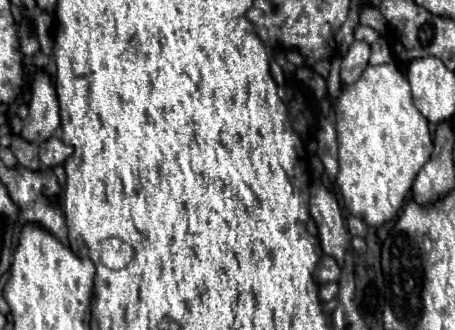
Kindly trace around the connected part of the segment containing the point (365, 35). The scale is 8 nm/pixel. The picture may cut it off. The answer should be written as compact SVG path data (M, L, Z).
M359 25L355 29L354 37L356 40L365 41L372 44L379 38L379 34L368 26Z

